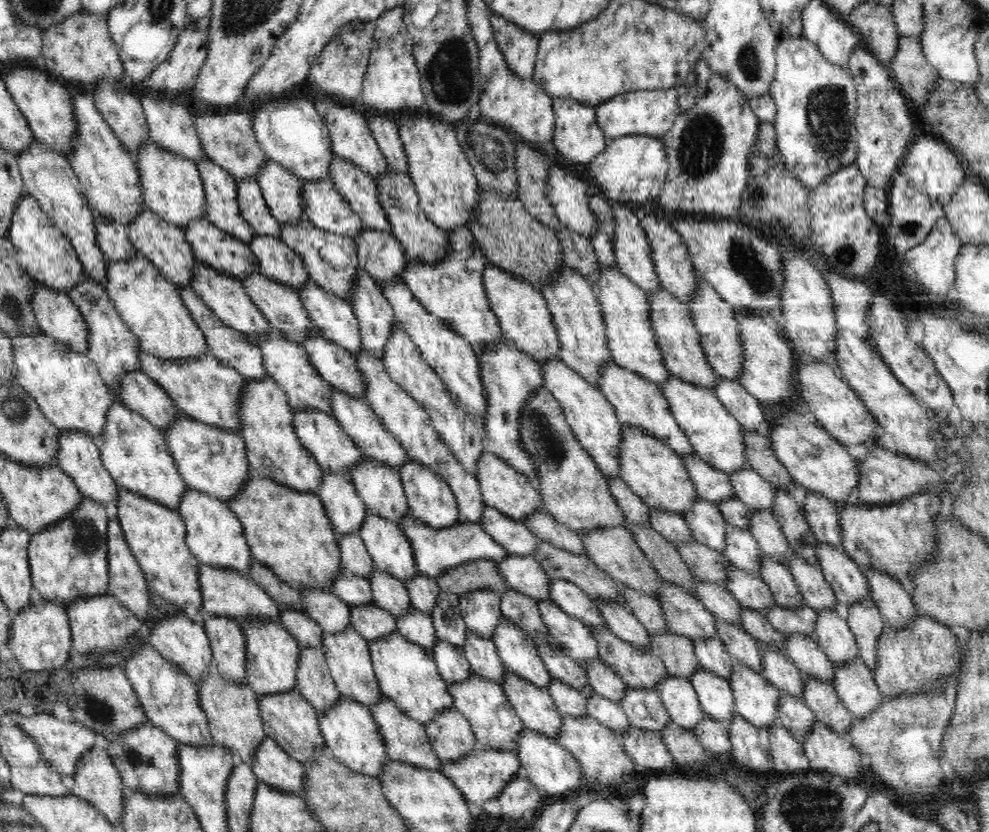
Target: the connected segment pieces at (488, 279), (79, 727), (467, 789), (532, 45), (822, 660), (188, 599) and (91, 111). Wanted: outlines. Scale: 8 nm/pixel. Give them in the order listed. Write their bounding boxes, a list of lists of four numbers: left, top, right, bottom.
[[482,263,561,364],[12,708,95,776],[440,749,522,806],[489,14,539,79],[784,634,834,683],[115,487,205,615],[68,91,144,225]]

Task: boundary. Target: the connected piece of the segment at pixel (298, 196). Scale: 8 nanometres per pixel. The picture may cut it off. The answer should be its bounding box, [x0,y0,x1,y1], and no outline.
[256,159,308,225]

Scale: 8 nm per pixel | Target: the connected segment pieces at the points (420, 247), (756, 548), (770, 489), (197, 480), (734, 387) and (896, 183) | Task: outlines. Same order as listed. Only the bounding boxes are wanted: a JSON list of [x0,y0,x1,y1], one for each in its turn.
[[374,166,451,263],[724,527,763,574],[730,469,776,510],[163,413,251,503],[712,379,768,432],[886,171,945,254]]

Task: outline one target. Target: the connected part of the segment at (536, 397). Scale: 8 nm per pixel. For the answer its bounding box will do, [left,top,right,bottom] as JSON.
[520,386,627,533]

